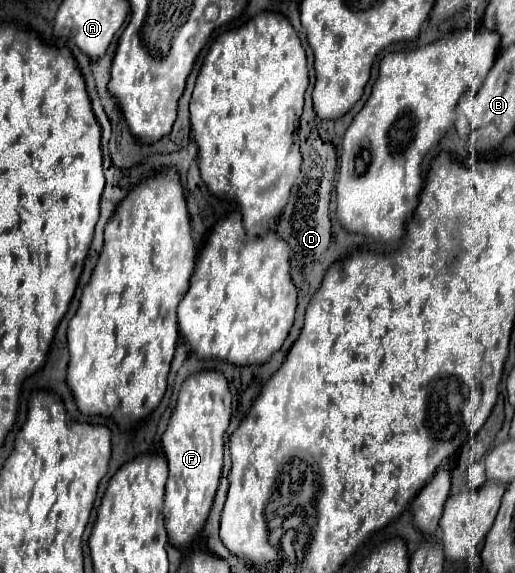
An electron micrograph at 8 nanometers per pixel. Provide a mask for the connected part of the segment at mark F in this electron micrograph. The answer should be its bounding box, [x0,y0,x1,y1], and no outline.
[163,371,231,549]

